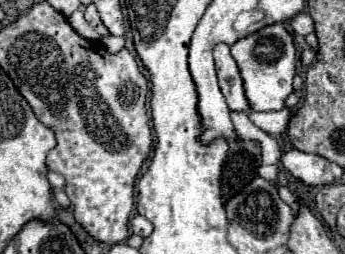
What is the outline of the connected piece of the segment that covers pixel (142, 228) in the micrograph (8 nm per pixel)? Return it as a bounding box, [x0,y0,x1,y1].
[130,215,154,237]

